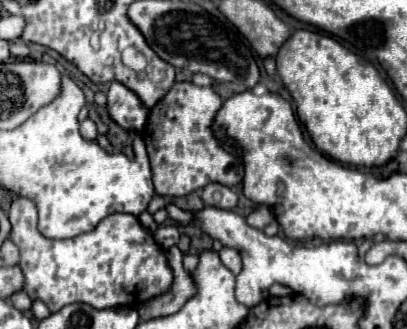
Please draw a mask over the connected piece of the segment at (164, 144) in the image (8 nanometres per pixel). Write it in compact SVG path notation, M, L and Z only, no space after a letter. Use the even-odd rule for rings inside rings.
M176 82L166 96L156 102L156 106L148 114L148 124L142 130L150 164L152 164L152 176L154 176L154 188L160 196L184 196L198 188L204 188L210 182L220 182L224 186L234 186L240 182L240 160L234 152L222 146L222 142L216 138L212 124L216 118L216 112L222 108L222 98L212 86L196 86L192 82Z

